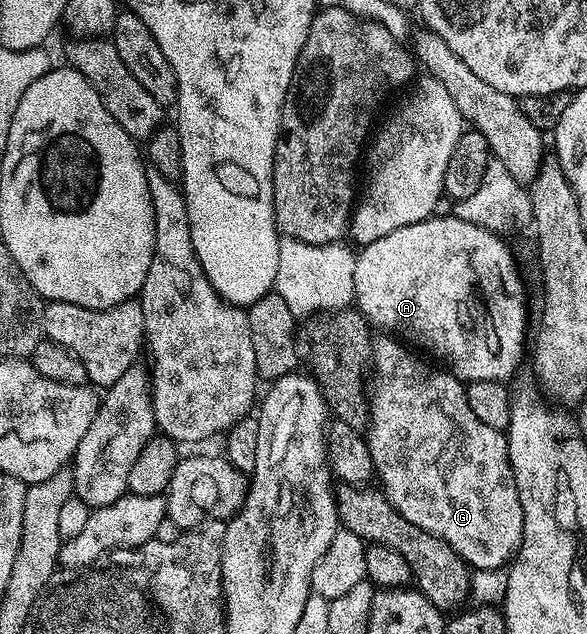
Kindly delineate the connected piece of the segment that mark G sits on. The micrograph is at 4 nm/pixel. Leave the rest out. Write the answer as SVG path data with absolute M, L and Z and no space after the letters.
M380 336L380 339L377 337L373 341L370 366L374 373L370 378L366 441L370 450L372 469L378 482L380 478L379 489L384 497L388 499L388 503L402 516L406 516L406 520L410 520L410 524L418 524L418 528L446 540L446 544L450 544L450 548L454 548L454 552L458 552L458 556L463 558L469 567L476 570L500 570L507 567L515 558L524 535L522 500L518 500L518 488L514 484L514 472L512 471L510 452L508 451L508 435L503 430L490 428L490 424L482 424L482 420L478 420L478 416L474 416L474 412L470 412L470 404L466 400L466 392L464 391L465 383L461 382L453 374L449 374L447 369L437 368L431 361L428 361L428 363L423 362L423 360L428 361L395 337Z

